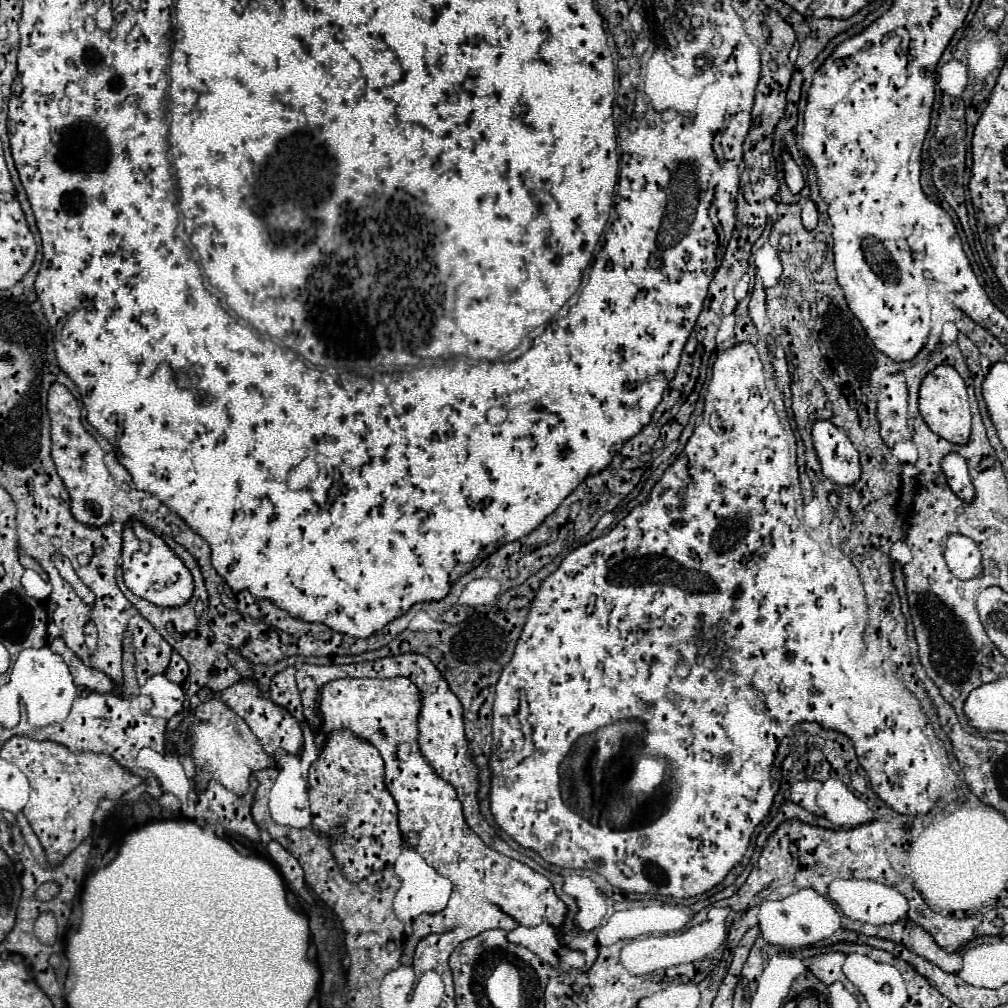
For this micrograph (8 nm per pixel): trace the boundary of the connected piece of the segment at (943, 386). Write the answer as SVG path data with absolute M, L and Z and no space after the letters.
M936 366L926 374L926 378L920 384L920 398L918 398L918 410L928 424L932 432L938 436L956 442L966 444L970 438L970 404L966 396L966 384L960 378L960 374L952 366Z

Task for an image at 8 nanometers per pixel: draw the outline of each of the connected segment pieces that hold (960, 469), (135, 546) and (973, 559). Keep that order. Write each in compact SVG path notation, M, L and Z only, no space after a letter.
M950 452L948 456L944 456L944 460L940 462L942 466L942 472L944 476L948 478L948 486L966 502L970 502L974 498L974 486L970 482L970 476L968 476L968 468L966 468L966 460L956 454L956 452Z
M134 518L128 520L122 530L122 574L132 594L146 598L148 602L162 608L182 606L194 592L192 574L184 562L160 536L156 536L150 528L146 528L142 522L136 522Z
M950 534L946 538L944 548L944 560L950 568L950 572L958 580L970 580L976 578L982 572L982 558L980 550L974 540L960 534Z

